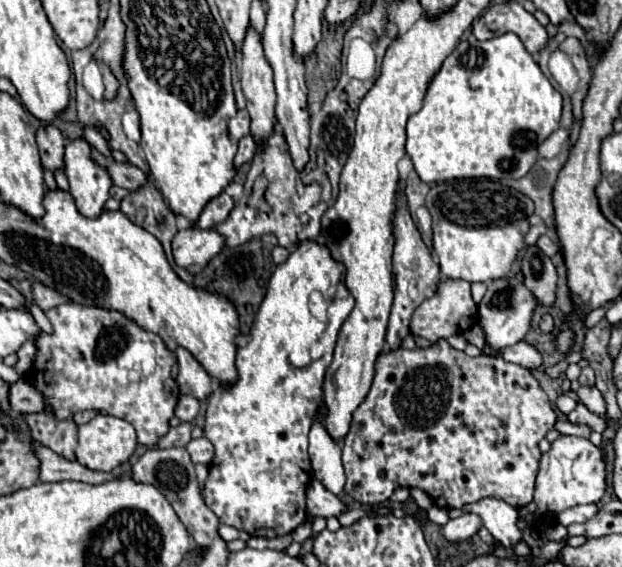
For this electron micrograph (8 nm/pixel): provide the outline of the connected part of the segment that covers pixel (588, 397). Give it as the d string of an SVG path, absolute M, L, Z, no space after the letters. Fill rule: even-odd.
M580 387L580 389L578 389L578 399L580 399L592 413L596 413L596 415L600 415L600 417L606 413L606 403L602 401L602 395L598 393L598 389L594 389L594 387Z

